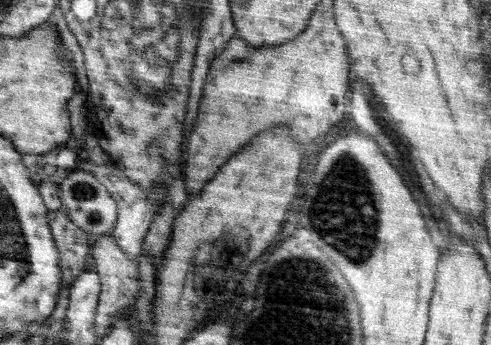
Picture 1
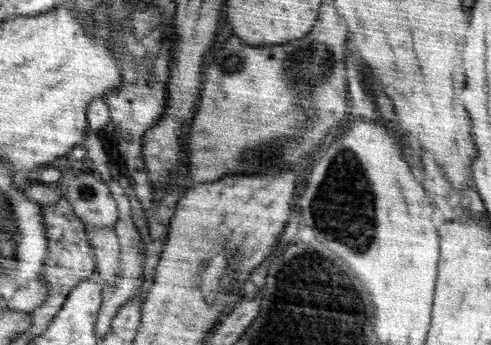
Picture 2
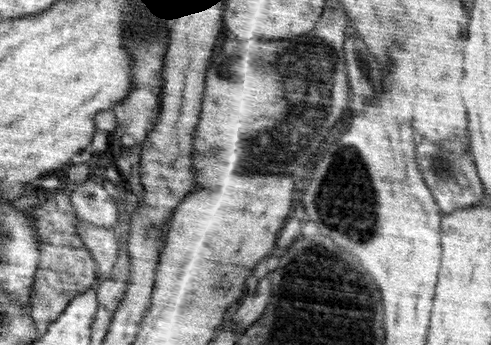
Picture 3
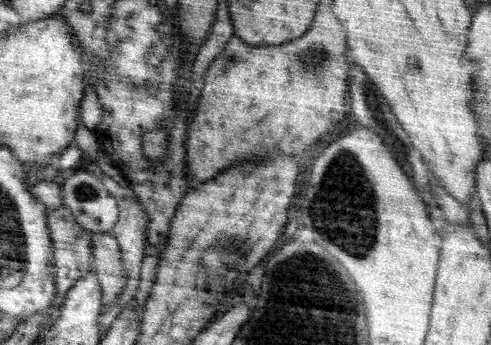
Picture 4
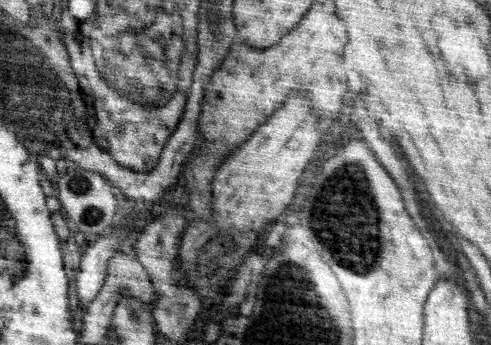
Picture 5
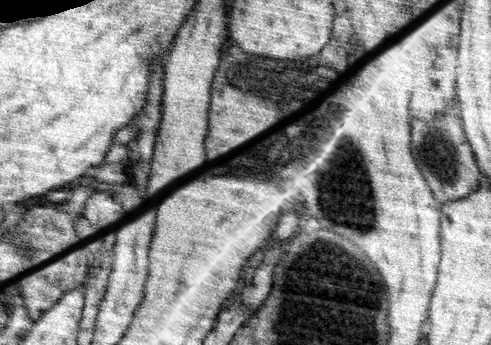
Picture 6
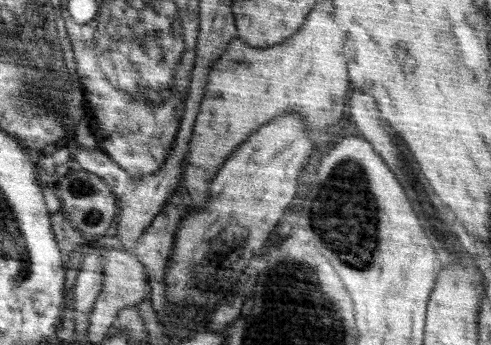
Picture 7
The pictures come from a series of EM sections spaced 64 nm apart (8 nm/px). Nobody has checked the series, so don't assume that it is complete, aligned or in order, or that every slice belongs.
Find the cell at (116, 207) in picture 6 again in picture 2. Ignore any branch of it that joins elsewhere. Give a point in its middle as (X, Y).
(92, 199)

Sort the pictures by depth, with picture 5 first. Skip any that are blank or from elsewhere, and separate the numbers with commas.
5, 7, 1, 4, 2, 3, 6

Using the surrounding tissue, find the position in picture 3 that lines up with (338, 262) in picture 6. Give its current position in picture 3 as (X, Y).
(340, 267)

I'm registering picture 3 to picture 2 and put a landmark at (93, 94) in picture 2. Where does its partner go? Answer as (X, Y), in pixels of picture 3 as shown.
(92, 99)

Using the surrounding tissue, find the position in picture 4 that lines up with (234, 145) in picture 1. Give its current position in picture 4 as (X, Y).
(234, 145)

